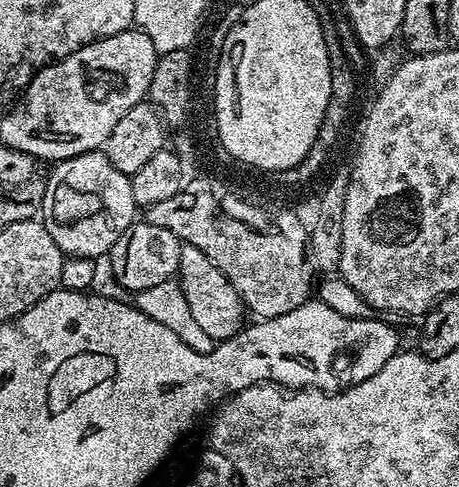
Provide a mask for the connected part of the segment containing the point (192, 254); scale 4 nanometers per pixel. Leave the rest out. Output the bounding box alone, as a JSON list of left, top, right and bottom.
[177,246,245,341]

